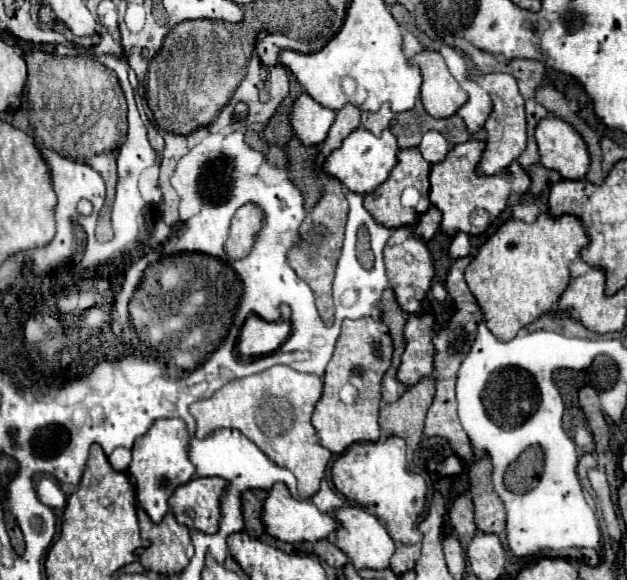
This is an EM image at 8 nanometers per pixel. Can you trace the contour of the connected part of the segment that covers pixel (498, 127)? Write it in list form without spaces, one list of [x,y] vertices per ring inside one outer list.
[[[505,72],[475,76],[475,82],[479,86],[483,86],[493,100],[493,110],[491,110],[487,122],[483,124],[487,138],[485,138],[485,152],[477,166],[477,174],[503,174],[507,170],[507,166],[519,158],[519,154],[525,150],[525,144],[527,144],[523,96],[519,94],[515,78]]]

